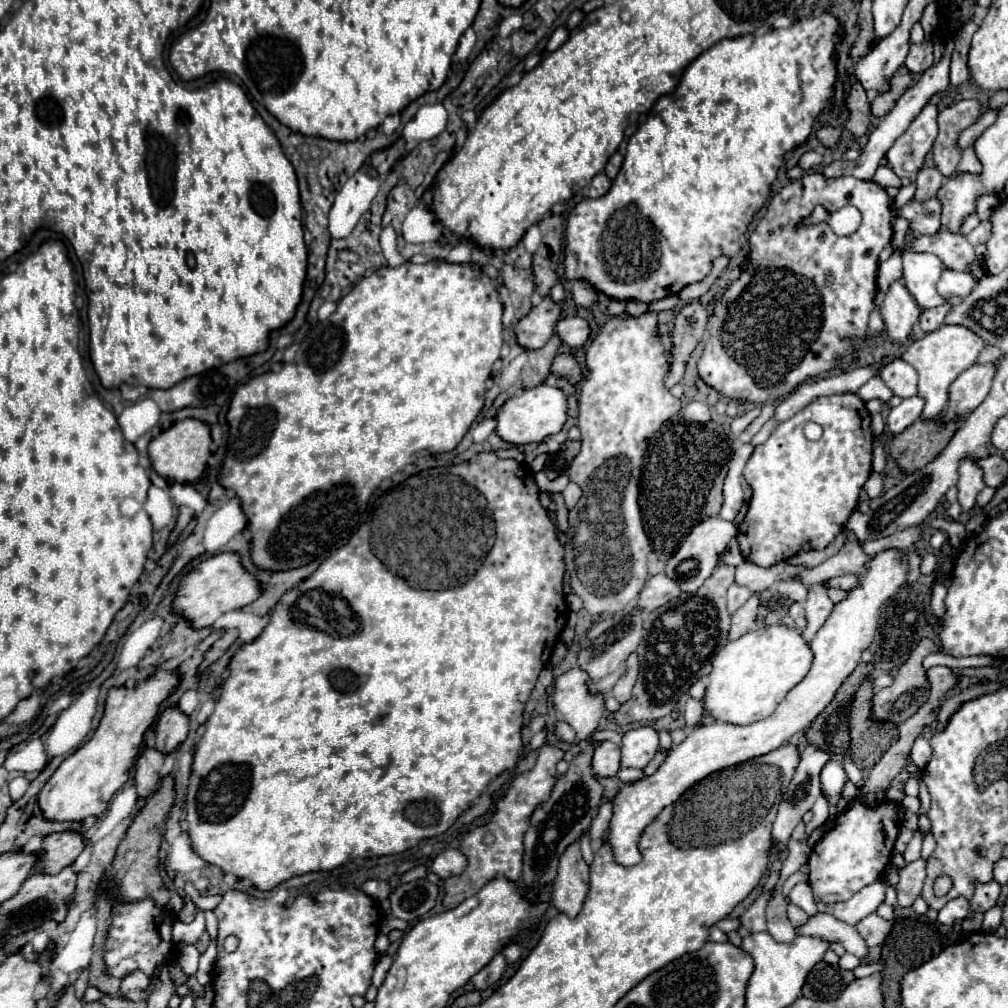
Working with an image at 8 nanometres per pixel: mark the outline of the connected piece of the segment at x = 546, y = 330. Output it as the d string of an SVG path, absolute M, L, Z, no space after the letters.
M550 296L542 298L542 302L532 308L524 318L520 318L514 326L516 342L526 350L542 348L554 334L554 326L560 318L560 312L562 304L552 302Z

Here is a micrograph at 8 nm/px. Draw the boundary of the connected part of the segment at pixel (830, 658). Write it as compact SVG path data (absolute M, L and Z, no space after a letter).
M888 548L872 556L866 564L866 574L858 576L858 586L848 590L846 598L834 604L828 620L822 624L822 628L810 642L814 658L808 674L786 694L784 702L768 718L752 722L748 726L734 726L726 722L698 726L686 736L682 744L674 746L668 752L664 764L652 776L622 786L614 802L614 816L610 820L606 834L606 840L614 850L616 862L620 862L622 866L634 866L642 860L638 852L640 832L660 814L664 806L674 804L690 786L726 766L734 766L756 756L764 756L780 748L790 736L808 728L810 722L830 704L836 690L850 676L850 672L860 664L860 654L874 640L874 632L878 628L878 620L882 614L880 608L884 606L884 602L888 602L892 596L900 592L900 588L906 584L906 574L908 574L906 552Z

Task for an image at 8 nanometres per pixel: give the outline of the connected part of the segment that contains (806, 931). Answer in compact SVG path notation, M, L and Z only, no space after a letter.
M818 912L818 914L810 916L802 926L796 926L796 934L798 936L818 936L828 942L838 942L850 954L854 954L858 958L866 956L866 952L868 952L866 942L862 940L862 936L856 932L854 926L844 924L826 912Z

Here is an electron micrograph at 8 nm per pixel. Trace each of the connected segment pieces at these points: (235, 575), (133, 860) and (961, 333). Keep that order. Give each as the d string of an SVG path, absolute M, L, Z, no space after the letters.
M224 552L208 560L202 560L180 580L172 600L172 612L182 616L192 628L198 630L212 626L218 616L230 610L240 610L248 606L258 596L260 596L260 586L256 578L240 566L240 558L234 552Z
M170 776L162 778L158 784L158 790L148 798L146 806L134 816L130 828L126 830L124 840L120 842L116 856L112 860L112 866L104 872L100 878L96 892L94 892L94 906L96 906L96 938L94 938L94 954L92 954L92 964L90 964L90 984L96 986L100 992L110 994L110 996L120 996L120 980L114 976L106 974L106 964L104 964L104 942L108 928L112 924L112 908L120 902L138 902L144 898L152 898L156 906L166 908L170 900L170 892L164 888L164 882L160 878L158 870L158 850L160 850L160 840L164 832L164 820L168 816L170 806L174 804L174 780Z
M942 326L930 334L926 334L920 340L914 340L904 352L902 352L902 360L910 362L920 376L918 382L918 396L924 398L924 410L920 414L920 420L932 420L936 418L948 402L948 386L956 380L958 374L962 374L964 370L968 370L972 364L976 364L980 350L984 348L984 340L980 336L976 336L972 330L964 328L964 326Z

